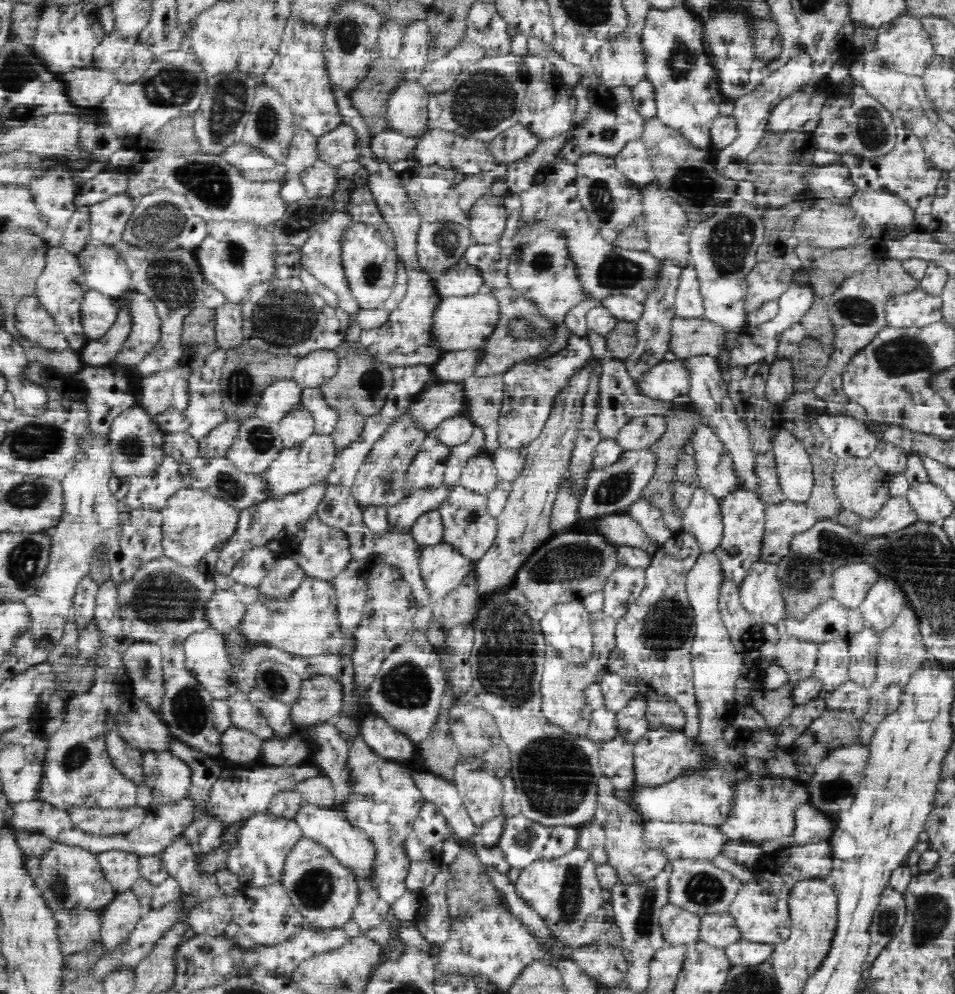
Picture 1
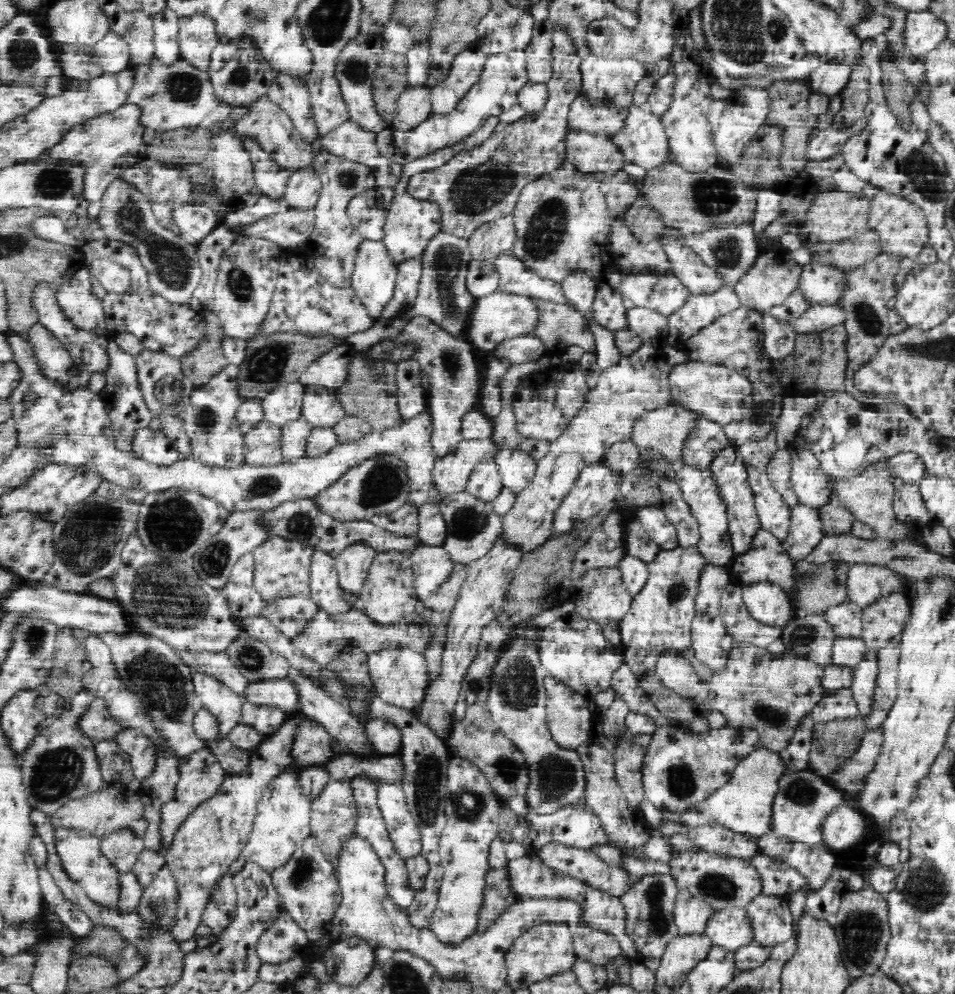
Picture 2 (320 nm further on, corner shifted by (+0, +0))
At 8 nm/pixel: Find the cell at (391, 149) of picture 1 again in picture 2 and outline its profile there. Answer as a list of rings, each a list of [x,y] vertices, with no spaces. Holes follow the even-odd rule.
[[[525,51],[487,55],[479,79],[465,92],[456,109],[446,114],[431,112],[426,120],[408,131],[390,125],[377,133],[375,143],[380,156],[404,166],[439,148],[456,144],[482,128],[490,118],[499,117],[503,112],[519,105],[517,92],[528,82]]]

